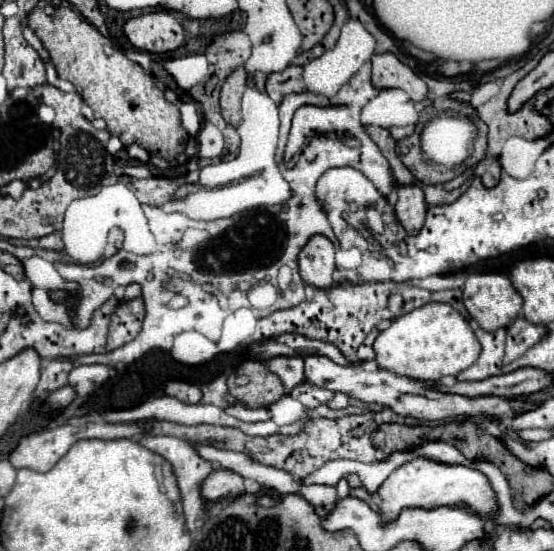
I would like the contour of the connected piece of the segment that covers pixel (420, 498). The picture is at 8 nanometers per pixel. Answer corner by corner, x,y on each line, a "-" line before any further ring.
424,456
398,466
380,486
378,496
382,498
382,506
380,506
382,524
394,522
404,508
434,510
440,506
448,506
448,508
460,508
468,514
482,516
488,520
494,520
498,516
496,494
490,486
490,480
480,470
462,464
444,464

